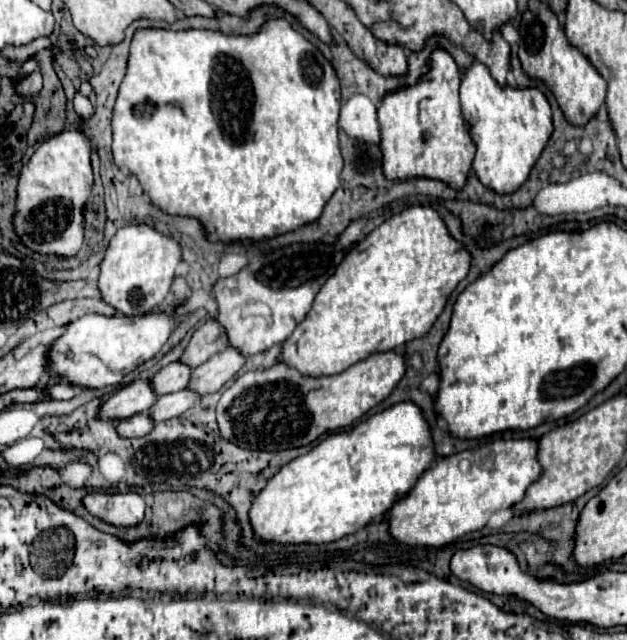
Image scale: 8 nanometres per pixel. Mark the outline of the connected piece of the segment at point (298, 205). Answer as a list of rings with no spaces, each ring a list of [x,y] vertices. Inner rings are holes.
[[[285,18],[265,20],[263,26],[253,34],[223,34],[215,30],[165,30],[165,28],[139,28],[133,34],[129,46],[129,64],[125,80],[121,82],[117,102],[113,108],[113,160],[121,170],[137,176],[143,190],[149,194],[151,202],[169,212],[195,216],[207,230],[209,240],[263,240],[273,238],[291,230],[301,228],[317,220],[323,206],[339,188],[339,174],[343,168],[343,156],[339,150],[339,80],[335,68],[325,60],[325,56]]]

